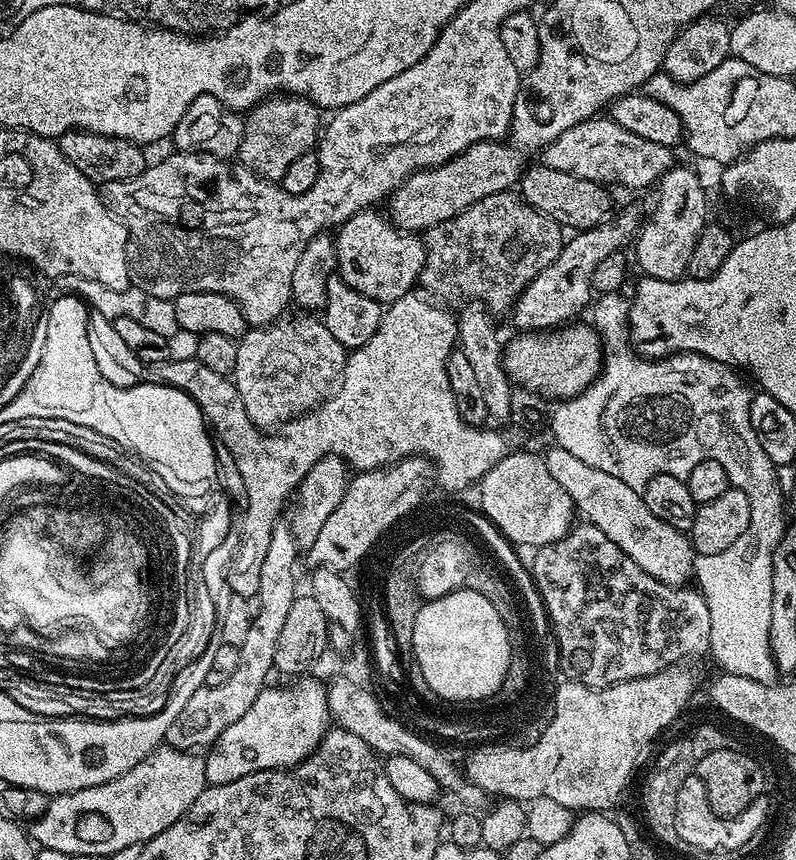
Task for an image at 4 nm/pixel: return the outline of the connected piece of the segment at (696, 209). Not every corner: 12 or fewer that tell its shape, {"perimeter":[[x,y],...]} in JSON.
{"perimeter":[[669,167],[634,240],[653,280],[687,273],[709,219],[690,169]]}

